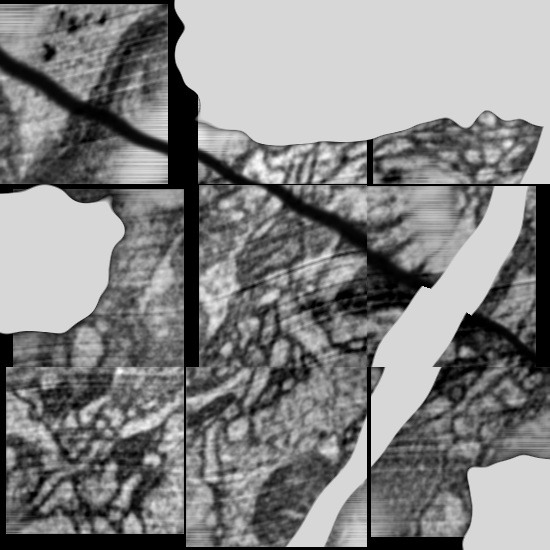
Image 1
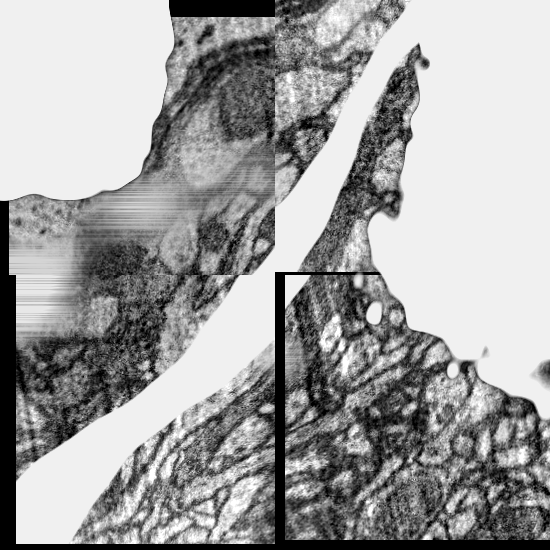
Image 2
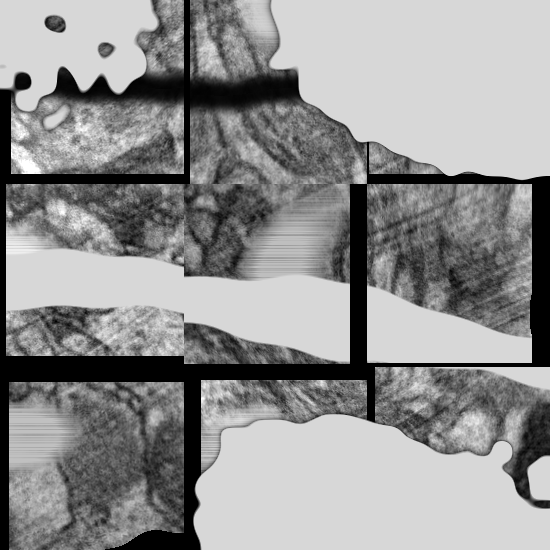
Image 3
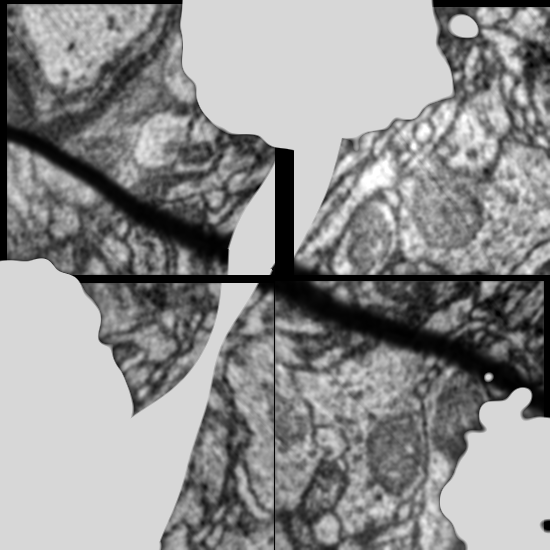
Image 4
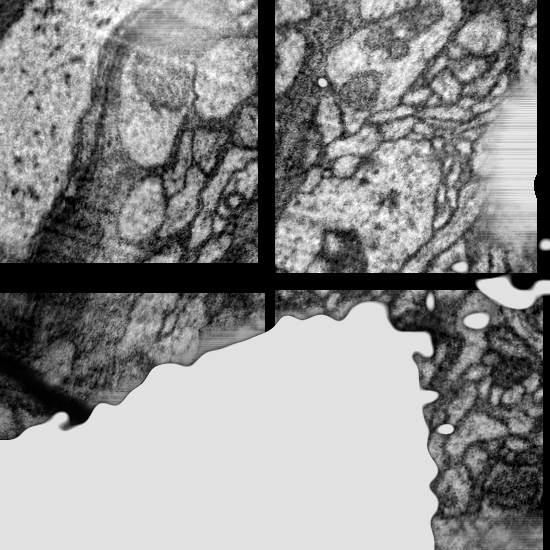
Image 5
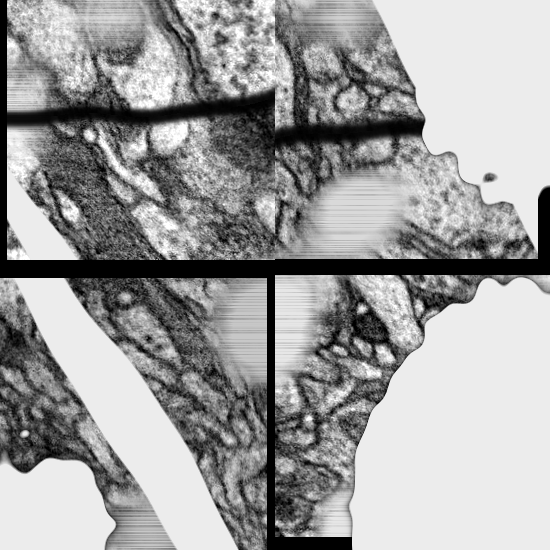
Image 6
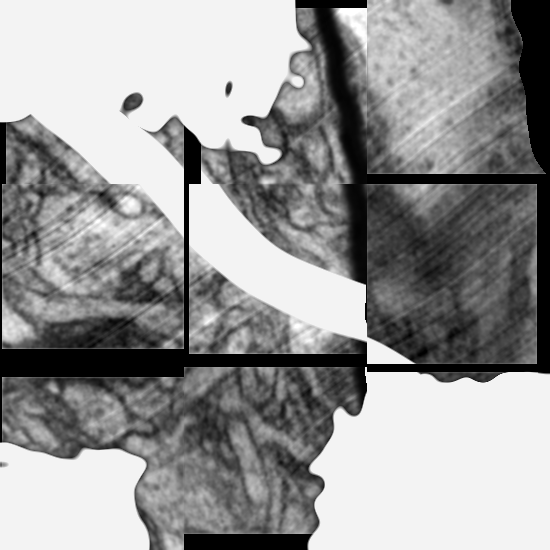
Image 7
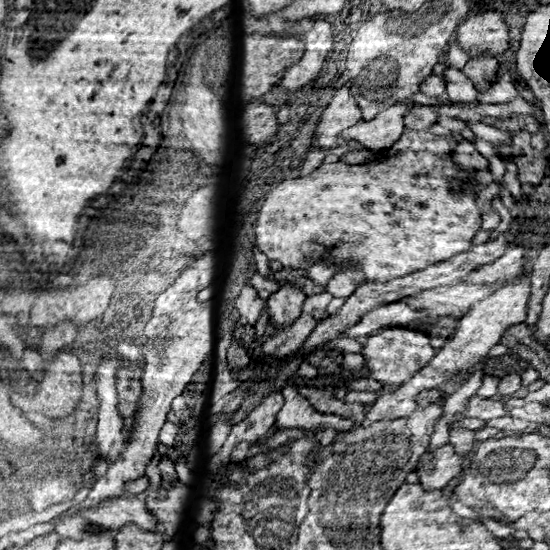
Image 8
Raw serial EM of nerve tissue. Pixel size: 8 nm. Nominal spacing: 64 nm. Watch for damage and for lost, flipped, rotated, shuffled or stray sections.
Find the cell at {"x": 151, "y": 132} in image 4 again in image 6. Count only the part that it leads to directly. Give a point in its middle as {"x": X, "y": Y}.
{"x": 167, "y": 131}

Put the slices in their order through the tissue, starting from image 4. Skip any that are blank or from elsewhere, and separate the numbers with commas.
4, 3, 1, 7, 5, 8, 2, 6

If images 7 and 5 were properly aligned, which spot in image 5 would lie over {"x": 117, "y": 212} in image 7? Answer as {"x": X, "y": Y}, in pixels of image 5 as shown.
{"x": 359, "y": 173}

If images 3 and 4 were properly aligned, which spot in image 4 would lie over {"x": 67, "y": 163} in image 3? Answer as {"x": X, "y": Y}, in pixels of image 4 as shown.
{"x": 487, "y": 268}

